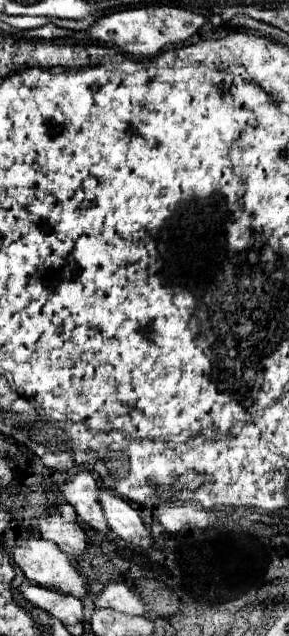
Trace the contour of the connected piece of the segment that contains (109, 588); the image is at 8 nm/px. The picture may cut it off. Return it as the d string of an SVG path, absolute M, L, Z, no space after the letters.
M109 581L103 583L101 593L97 593L95 597L95 607L107 607L107 609L115 609L127 615L145 615L145 609L139 601L137 595L133 595L133 591L119 581Z

